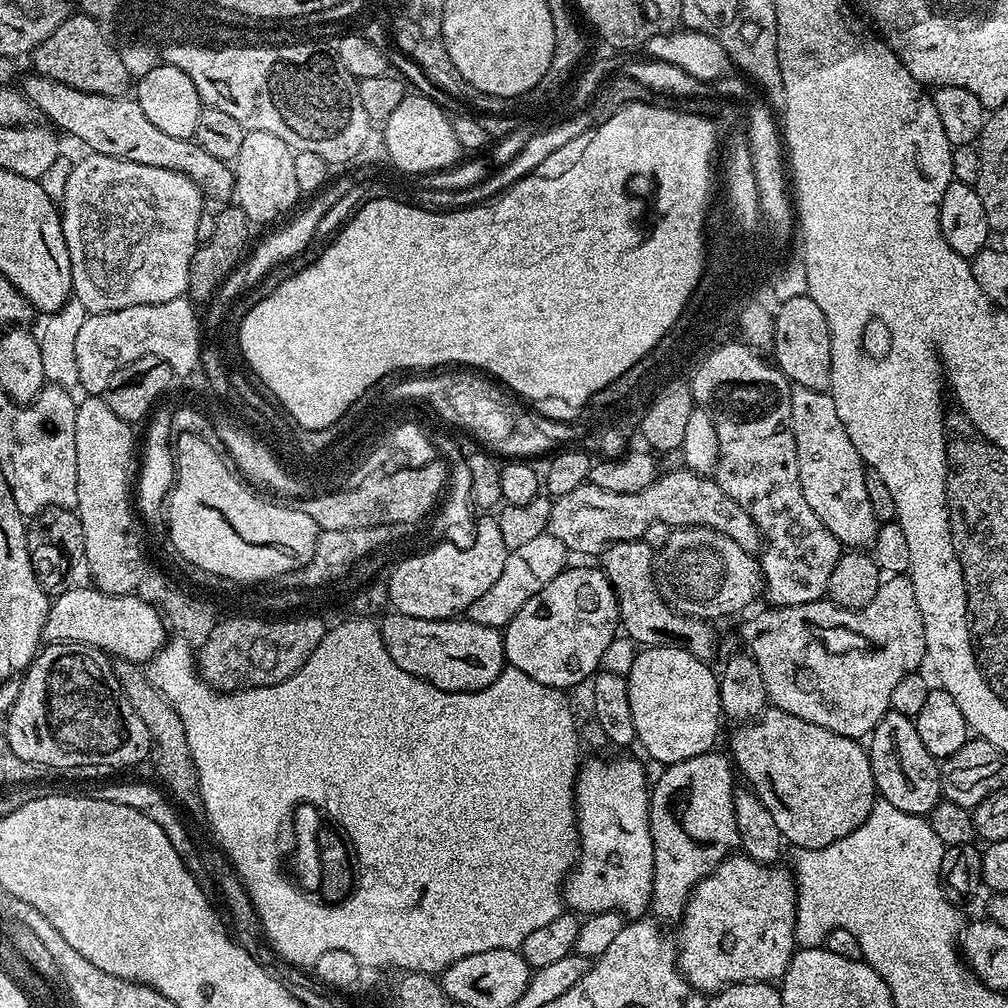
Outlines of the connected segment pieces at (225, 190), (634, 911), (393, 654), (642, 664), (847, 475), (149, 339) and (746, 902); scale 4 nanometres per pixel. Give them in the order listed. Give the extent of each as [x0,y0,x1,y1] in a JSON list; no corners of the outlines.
[[22,75,236,200],[562,754,654,918],[379,610,506,692],[626,646,720,766],[790,387,878,550],[74,296,202,397],[676,854,797,994]]

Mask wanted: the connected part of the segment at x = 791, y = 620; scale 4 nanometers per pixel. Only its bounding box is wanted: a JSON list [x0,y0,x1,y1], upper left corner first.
[740,574,928,738]

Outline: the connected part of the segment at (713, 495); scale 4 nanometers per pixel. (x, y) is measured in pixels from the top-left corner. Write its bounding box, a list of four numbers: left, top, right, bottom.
[547,470,762,554]

